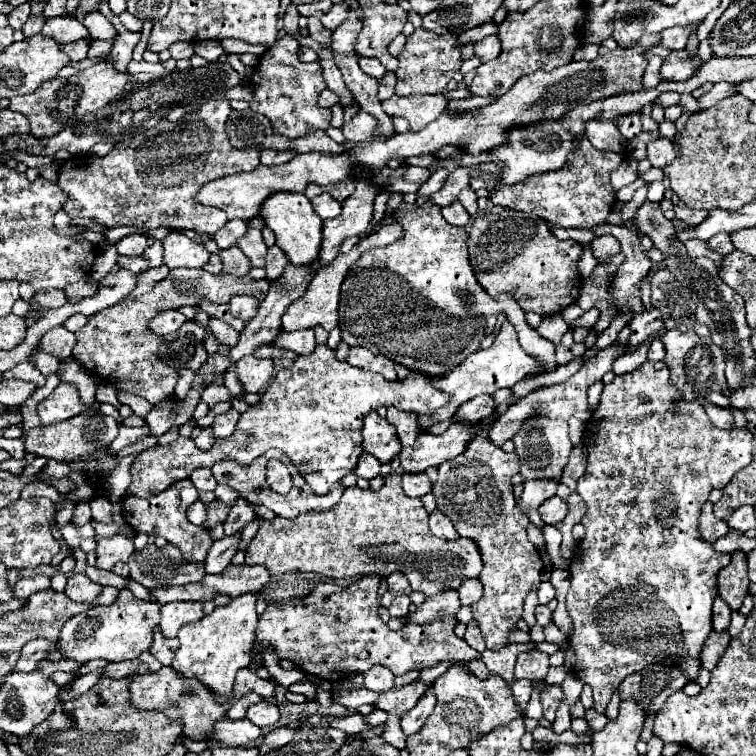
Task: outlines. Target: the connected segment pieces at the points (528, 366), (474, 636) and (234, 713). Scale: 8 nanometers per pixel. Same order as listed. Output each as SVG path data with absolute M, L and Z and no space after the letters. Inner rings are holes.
M506 320L502 324L502 330L500 334L496 336L494 344L486 350L478 350L474 354L470 354L462 364L458 364L450 374L438 378L434 382L436 388L440 388L442 392L448 392L450 394L450 402L446 406L442 406L440 410L436 410L432 416L418 416L418 422L422 428L428 428L432 426L434 422L442 422L442 420L450 420L454 416L454 412L458 410L460 404L480 396L480 394L494 394L496 390L500 388L512 388L516 382L528 378L528 376L534 376L534 374L540 374L544 372L542 364L536 362L528 352L524 352L524 348L520 346L518 342L518 334L514 330L514 326Z
M474 620L468 624L466 634L464 634L464 640L468 642L468 646L472 646L478 652L484 652L486 650L486 644L484 644L484 638L482 638L482 632L480 632L480 626L476 626Z
M250 692L250 694L242 696L240 700L236 700L236 702L232 704L232 708L226 712L226 716L232 718L232 720L240 720L240 718L244 718L246 708L248 708L252 702L258 702L258 696L256 696L254 692Z

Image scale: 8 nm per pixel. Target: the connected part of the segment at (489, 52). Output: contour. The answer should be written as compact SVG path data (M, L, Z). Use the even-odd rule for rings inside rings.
M494 34L494 36L486 36L482 38L480 42L476 42L476 48L474 48L476 56L480 56L482 62L488 62L488 60L494 60L500 56L500 38Z

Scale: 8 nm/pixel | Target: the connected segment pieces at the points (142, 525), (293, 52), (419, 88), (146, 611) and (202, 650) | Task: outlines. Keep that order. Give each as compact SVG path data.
M180 480L180 482L174 482L168 490L152 496L152 498L136 498L136 496L126 496L122 500L122 516L124 516L124 522L134 530L134 532L144 532L144 534L150 534L150 532L156 532L158 536L164 536L170 544L178 546L184 560L188 562L204 562L210 546L212 546L212 538L210 538L210 532L204 530L202 526L194 526L188 522L186 518L186 508L190 504L194 504L198 500L198 490L192 486L190 480Z
M286 34L262 54L260 64L250 76L250 88L254 94L254 98L250 100L250 108L256 114L264 114L272 122L274 134L282 134L288 138L300 138L312 130L328 130L332 120L330 108L318 108L318 96L326 88L320 74L320 64L300 62L298 48L300 42L296 40L296 36Z
M424 26L414 28L414 34L408 36L404 48L398 54L398 84L396 94L398 96L410 96L410 94L434 94L440 88L446 88L446 84L452 80L452 74L460 70L462 56L456 48L456 34L434 34L426 30Z
M120 590L120 596L118 600L112 604L112 606L96 606L96 608L90 608L86 610L84 614L76 614L74 618L70 618L64 628L62 628L62 646L60 646L60 654L64 658L72 658L72 660L78 660L78 662L88 662L88 660L94 660L94 658L104 658L104 660L110 660L110 662L120 662L126 658L134 660L138 658L142 652L148 652L148 644L152 644L152 634L154 634L154 628L158 626L160 622L160 608L156 602L144 602L140 598L136 598L130 590Z
M242 594L232 598L232 602L224 608L216 608L210 616L204 616L198 622L182 626L178 632L180 648L172 660L172 668L182 678L196 678L202 682L214 698L224 704L232 698L234 690L234 676L238 670L248 668L252 662L252 648L254 648L254 634L256 634L256 594Z

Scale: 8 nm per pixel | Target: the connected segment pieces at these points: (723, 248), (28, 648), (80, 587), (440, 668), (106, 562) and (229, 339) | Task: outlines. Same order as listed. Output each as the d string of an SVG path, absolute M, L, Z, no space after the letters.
M716 234L716 238L710 238L708 240L708 244L710 244L710 248L712 250L716 250L718 254L730 254L730 252L734 252L734 246L732 246L732 240L730 240L730 234Z
M34 640L34 642L28 642L22 648L22 656L16 662L14 670L20 670L20 672L34 670L42 660L48 658L48 654L56 652L58 646L60 646L60 640Z
M84 572L72 574L72 576L68 578L66 590L64 590L64 594L66 594L70 600L74 600L74 602L92 602L100 592L102 592L102 586L94 584Z
M442 662L434 667L425 668L420 673L418 680L420 680L420 682L432 684L436 680L436 678L445 673L450 666L451 666L450 663Z
M122 534L102 538L102 540L98 540L98 548L96 548L96 568L112 570L114 564L128 562L132 552L134 552L132 540Z
M210 320L210 328L212 328L212 332L216 334L216 338L218 338L218 342L220 344L228 344L228 346L236 346L236 342L238 342L238 332L230 326L230 324L226 324L226 322L222 322L222 320Z

